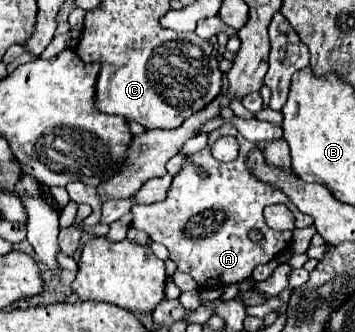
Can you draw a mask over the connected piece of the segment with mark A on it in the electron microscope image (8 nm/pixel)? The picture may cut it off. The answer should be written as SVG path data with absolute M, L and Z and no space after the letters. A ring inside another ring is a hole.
M233 125L221 127L221 137L233 135L239 141L239 157L231 163L221 163L213 159L209 147L189 155L189 165L185 165L175 177L165 201L153 205L135 205L133 213L133 227L145 231L153 241L163 243L169 249L171 261L177 265L179 271L189 273L199 287L225 287L231 283L239 283L251 277L253 269L261 263L269 263L281 251L289 249L291 245L291 231L273 231L267 227L263 209L273 203L283 203L295 215L295 227L309 227L313 225L311 217L301 213L291 199L279 189L269 183L257 179L251 169L247 169L247 153L251 149L261 149L267 165L281 167L291 171L290 150L284 139L277 141L247 141ZM257 229L263 239L251 241L249 233Z

